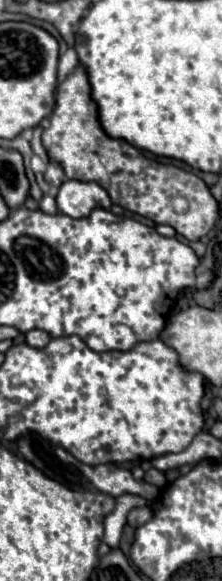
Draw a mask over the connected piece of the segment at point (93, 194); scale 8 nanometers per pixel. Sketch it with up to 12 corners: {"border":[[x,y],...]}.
{"border":[[67,180],[57,206],[71,218],[111,208],[97,182]]}

